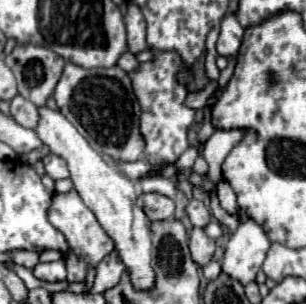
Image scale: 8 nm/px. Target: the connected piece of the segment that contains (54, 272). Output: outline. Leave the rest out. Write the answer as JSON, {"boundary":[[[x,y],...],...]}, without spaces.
{"boundary":[[[62,260],[58,262],[48,262],[48,264],[38,264],[34,268],[34,276],[40,280],[48,280],[48,282],[58,282],[66,278],[66,264]]]}

